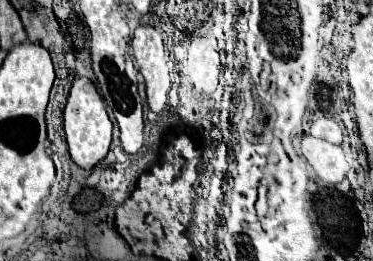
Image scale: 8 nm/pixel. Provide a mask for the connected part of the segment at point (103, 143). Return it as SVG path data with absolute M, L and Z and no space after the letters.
M82 77L72 83L70 95L64 107L64 131L70 147L70 155L78 167L94 169L108 155L110 141L112 141L112 121L108 119L104 101L100 99L90 79Z

